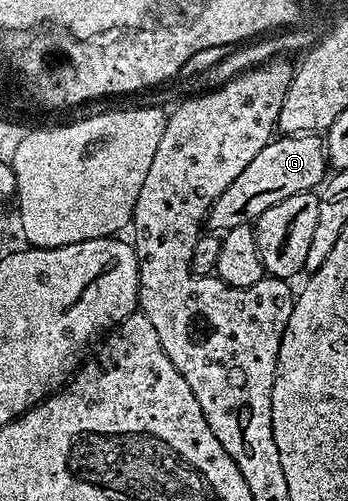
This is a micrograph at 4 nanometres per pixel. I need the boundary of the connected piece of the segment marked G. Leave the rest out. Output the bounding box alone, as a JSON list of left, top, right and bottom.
[206,134,326,234]

